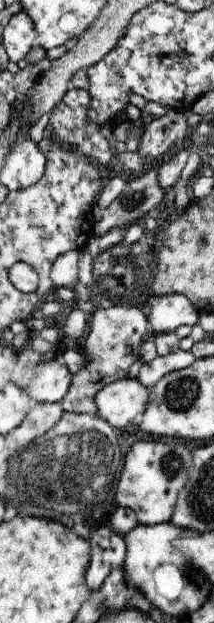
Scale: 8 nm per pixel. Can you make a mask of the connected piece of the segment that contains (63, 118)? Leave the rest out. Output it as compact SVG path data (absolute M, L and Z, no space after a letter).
M70 87L62 101L50 109L50 125L56 129L60 141L76 145L82 153L98 159L100 163L110 163L112 149L106 134L88 120L86 109L90 103L90 92Z

